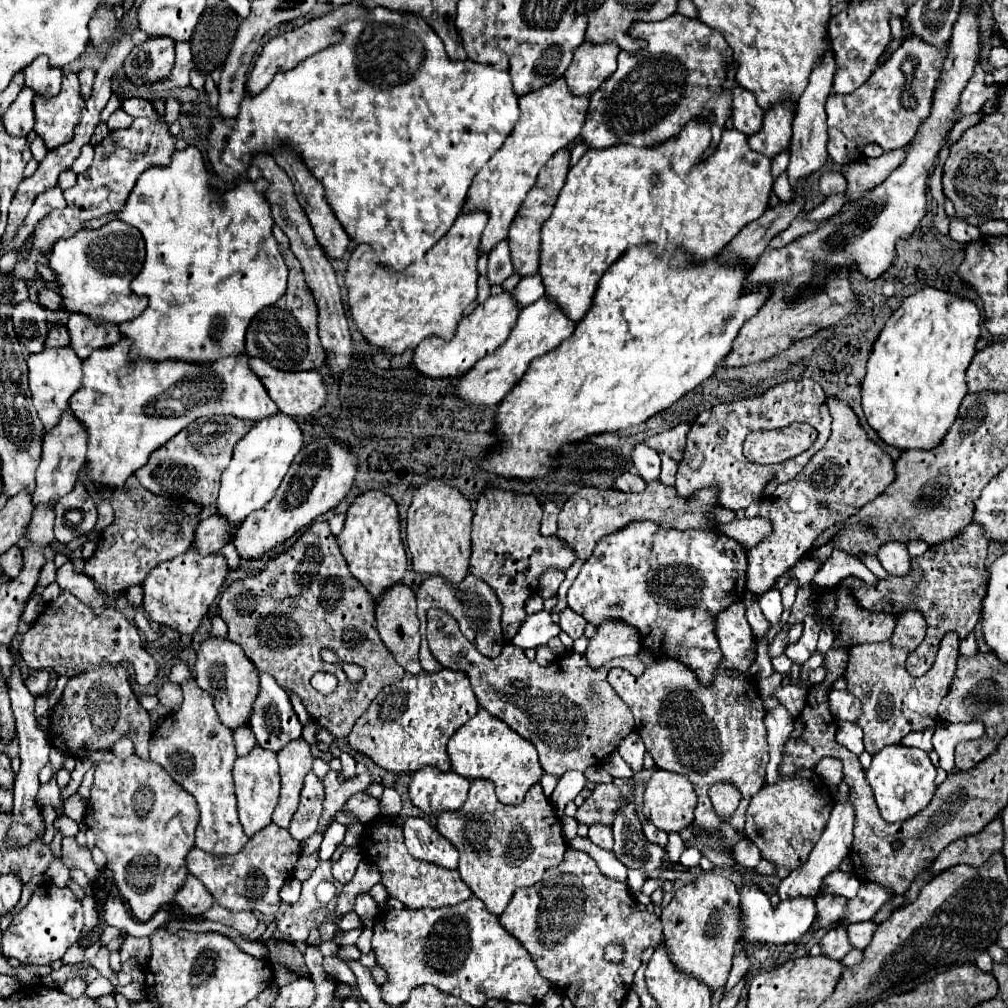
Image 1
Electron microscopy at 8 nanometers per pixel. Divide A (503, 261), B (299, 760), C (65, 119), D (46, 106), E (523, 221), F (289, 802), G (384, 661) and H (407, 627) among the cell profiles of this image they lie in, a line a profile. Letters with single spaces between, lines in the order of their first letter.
A
B F
C D
E
G
H

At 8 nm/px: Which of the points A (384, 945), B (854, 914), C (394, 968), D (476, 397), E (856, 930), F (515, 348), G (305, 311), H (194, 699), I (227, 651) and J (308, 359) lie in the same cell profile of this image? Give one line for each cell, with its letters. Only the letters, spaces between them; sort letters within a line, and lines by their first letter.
A C
B
D F
E
G J
H
I

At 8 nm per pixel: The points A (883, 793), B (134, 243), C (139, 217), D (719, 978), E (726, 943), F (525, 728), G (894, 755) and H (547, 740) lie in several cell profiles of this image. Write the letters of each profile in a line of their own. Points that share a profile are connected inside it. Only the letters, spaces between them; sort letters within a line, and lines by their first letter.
A G
B
C
D E
F H

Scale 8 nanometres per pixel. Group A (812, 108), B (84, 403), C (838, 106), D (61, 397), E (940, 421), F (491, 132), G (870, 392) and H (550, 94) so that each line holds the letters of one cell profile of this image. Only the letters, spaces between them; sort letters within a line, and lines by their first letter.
A
B
C
D
E G
F
H

